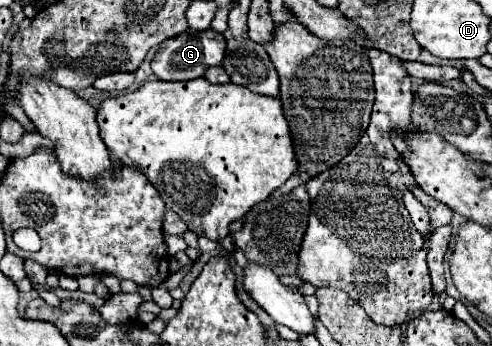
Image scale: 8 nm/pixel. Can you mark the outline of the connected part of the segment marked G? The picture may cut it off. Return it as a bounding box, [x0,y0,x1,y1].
[151,30,225,82]

